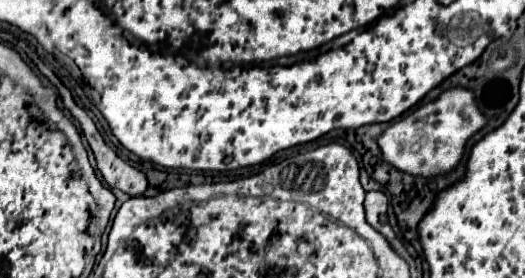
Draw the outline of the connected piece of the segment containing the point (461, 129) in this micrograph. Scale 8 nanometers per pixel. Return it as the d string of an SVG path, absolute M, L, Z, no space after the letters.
M461 86L452 87L443 92L436 102L424 104L414 110L410 116L394 122L378 138L378 146L388 164L396 166L408 174L434 176L454 168L464 152L466 140L486 124L475 103L472 91Z

